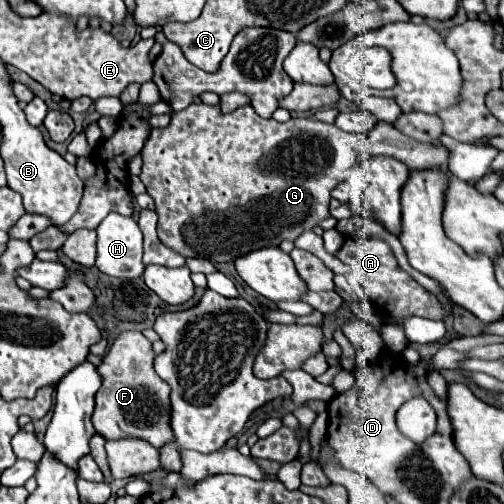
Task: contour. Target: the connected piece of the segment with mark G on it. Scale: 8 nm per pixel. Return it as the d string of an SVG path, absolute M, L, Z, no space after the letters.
M193 102L189 108L171 114L171 122L165 128L153 128L145 148L141 150L143 156L143 168L141 168L141 182L147 188L147 194L155 200L155 210L159 216L159 224L157 224L157 234L159 240L171 248L173 252L181 254L181 256L191 256L191 258L207 258L211 262L233 262L239 256L245 256L253 250L261 250L261 248L269 248L269 246L279 246L283 240L295 240L301 232L305 230L313 230L321 220L329 218L329 192L343 180L345 170L349 170L351 166L355 166L363 156L371 156L371 154L385 154L385 156L393 156L397 160L401 160L403 164L409 166L409 170L423 170L423 168L431 168L431 166L447 166L447 148L441 144L423 144L423 142L415 142L407 136L403 136L393 124L379 120L375 124L375 128L367 134L349 134L343 132L341 128L337 128L335 124L325 124L325 122L317 122L313 118L291 118L289 122L277 122L273 118L261 118L255 108L251 104L245 104L233 112L223 114L221 104L205 104L205 102Z

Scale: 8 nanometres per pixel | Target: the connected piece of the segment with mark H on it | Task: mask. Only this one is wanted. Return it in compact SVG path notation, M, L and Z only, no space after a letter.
M111 212L103 218L103 222L97 228L97 262L95 266L109 274L109 276L117 276L117 278L139 278L145 270L145 264L141 260L143 254L143 234L137 226L137 220L133 216L119 216L119 212Z

